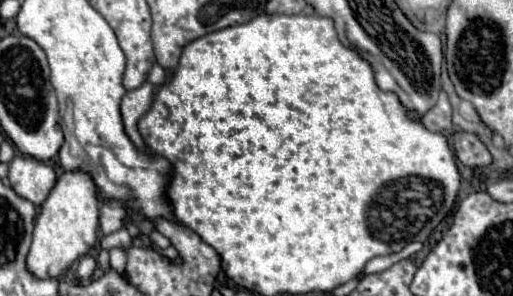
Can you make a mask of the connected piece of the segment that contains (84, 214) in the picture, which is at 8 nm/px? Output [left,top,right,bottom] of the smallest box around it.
[28,171,98,279]

